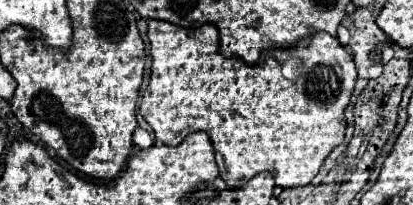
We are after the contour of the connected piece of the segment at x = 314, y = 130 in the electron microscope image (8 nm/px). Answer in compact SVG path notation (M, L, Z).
M151 20L149 22L149 42L151 42L153 64L151 64L151 80L149 80L149 86L143 92L141 106L139 106L141 116L153 128L155 138L161 140L163 144L169 144L169 146L179 146L193 132L199 132L199 130L207 132L209 138L211 138L215 154L223 156L223 158L217 158L217 166L219 166L219 174L225 180L227 188L239 188L259 172L271 172L273 178L275 178L275 184L281 186L281 188L307 186L315 178L315 174L319 172L319 168L323 166L323 162L331 154L331 150L343 142L343 136L345 136L345 114L343 112L345 112L345 108L351 100L351 92L353 92L353 86L355 86L355 80L357 80L357 72L355 72L351 52L345 46L341 46L341 42L335 36L325 34L325 32L313 32L309 38L297 42L291 48L265 49L258 63L252 66L241 62L239 58L237 60L235 58L223 58L219 54L219 32L211 24L189 30L189 28L181 28L181 26L175 26L171 22L165 22L165 20Z

